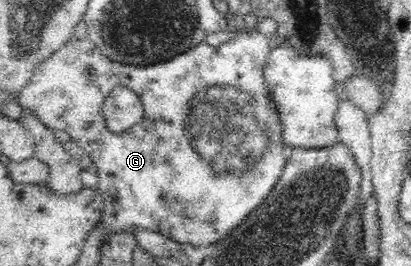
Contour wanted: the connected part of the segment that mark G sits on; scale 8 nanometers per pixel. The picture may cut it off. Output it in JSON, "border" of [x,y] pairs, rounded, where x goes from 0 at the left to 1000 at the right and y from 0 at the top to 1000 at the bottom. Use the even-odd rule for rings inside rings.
{"border":[[[584,109],[567,124],[567,139],[528,177],[494,154],[470,173],[460,192],[431,203],[421,222],[370,248],[321,248],[273,229],[248,203],[248,192],[214,139],[190,147],[173,143],[148,184],[141,184],[124,214],[92,244],[66,327],[44,357],[44,391],[56,410],[97,447],[114,481],[163,496],[182,549],[207,564],[207,575],[236,613],[241,688],[236,714],[251,752],[248,838],[268,876],[311,876],[324,861],[353,861],[389,876],[404,895],[479,925],[506,925],[552,891],[635,759],[659,726],[667,695],[679,680],[701,602],[703,560],[689,530],[689,481],[681,440],[657,376],[657,350],[642,301],[642,259],[659,177],[657,139],[635,128],[625,109]],[[285,323],[304,323],[341,357],[350,395],[350,436],[336,485],[311,492],[294,508],[273,500],[255,474],[246,425],[255,368],[273,335]]]}

